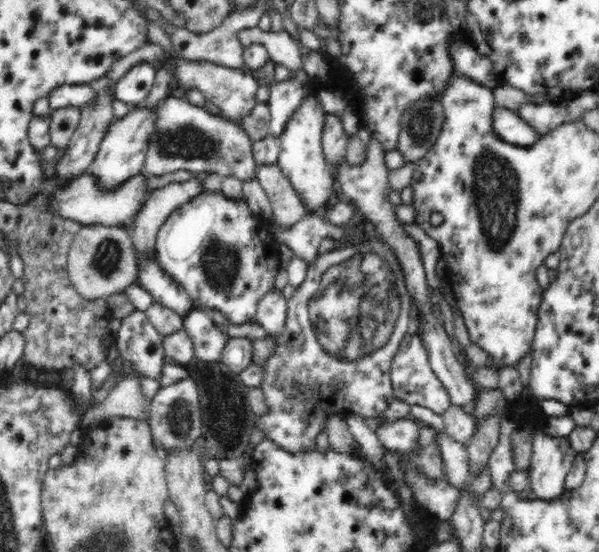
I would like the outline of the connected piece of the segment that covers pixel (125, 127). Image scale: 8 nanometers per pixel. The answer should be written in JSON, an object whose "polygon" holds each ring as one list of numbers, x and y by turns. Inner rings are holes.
{"polygon":[[141,108,141,110,129,110,127,115,119,119,119,122,115,120,110,124,91,164,91,172,99,181,101,189,117,189,130,177,142,171,145,154,148,150,148,141,155,131,156,120,157,116,149,108]]}

